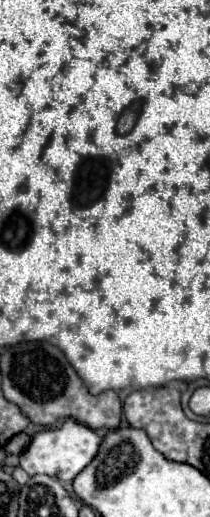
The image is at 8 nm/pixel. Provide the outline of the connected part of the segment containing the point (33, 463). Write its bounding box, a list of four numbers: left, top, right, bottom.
[21,420,103,482]

